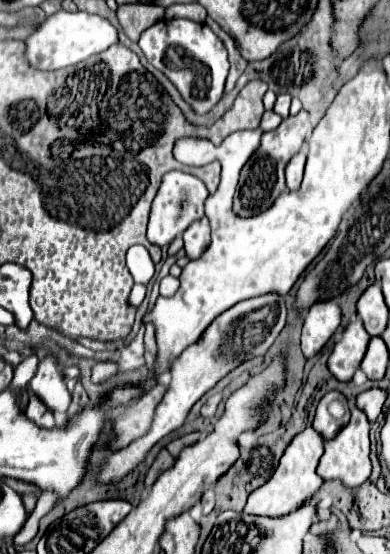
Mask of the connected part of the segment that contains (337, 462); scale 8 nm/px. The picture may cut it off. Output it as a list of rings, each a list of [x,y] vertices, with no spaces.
[[[356,406],[350,408],[352,410],[352,418],[348,422],[348,426],[344,426],[336,438],[328,440],[324,444],[324,454],[320,458],[320,464],[318,464],[318,476],[328,482],[328,480],[338,480],[342,482],[346,488],[356,488],[356,486],[362,486],[370,474],[372,474],[372,464],[370,464],[370,438],[368,438],[368,432],[370,432],[370,424],[368,424],[368,418],[364,418],[364,414],[360,410],[356,410]]]

